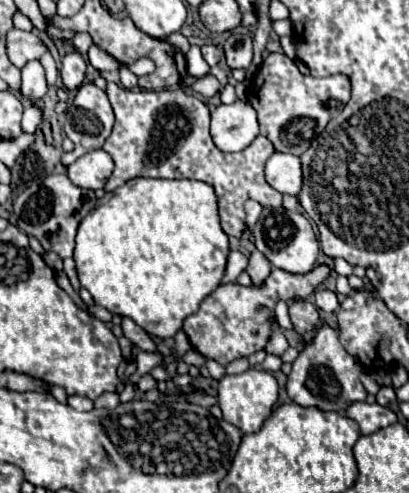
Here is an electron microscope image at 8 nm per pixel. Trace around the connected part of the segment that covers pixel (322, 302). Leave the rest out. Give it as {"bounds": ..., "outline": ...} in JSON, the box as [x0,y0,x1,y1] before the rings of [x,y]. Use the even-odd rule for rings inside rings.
{"bounds":[313,287,339,313],"outline":[[[321,287],[321,289],[317,289],[317,291],[313,293],[313,303],[315,303],[315,307],[319,307],[319,309],[323,309],[323,311],[329,311],[329,313],[333,313],[333,311],[339,309],[337,293],[335,293],[335,291],[329,291],[329,289],[325,289],[325,287]]]}

